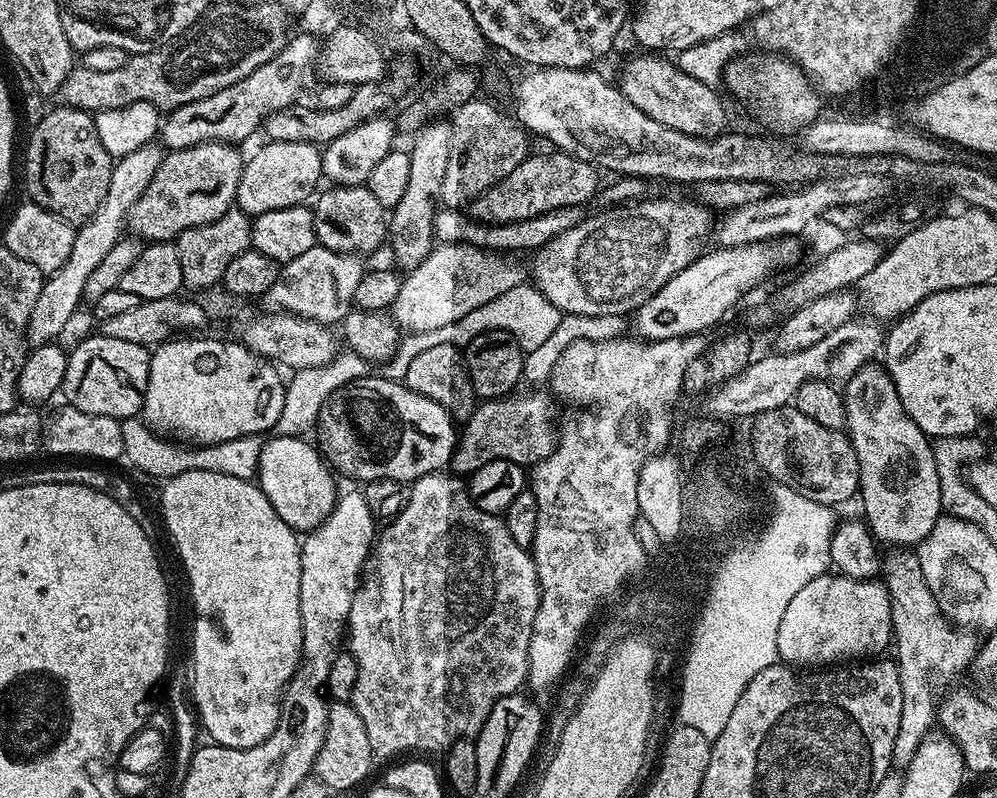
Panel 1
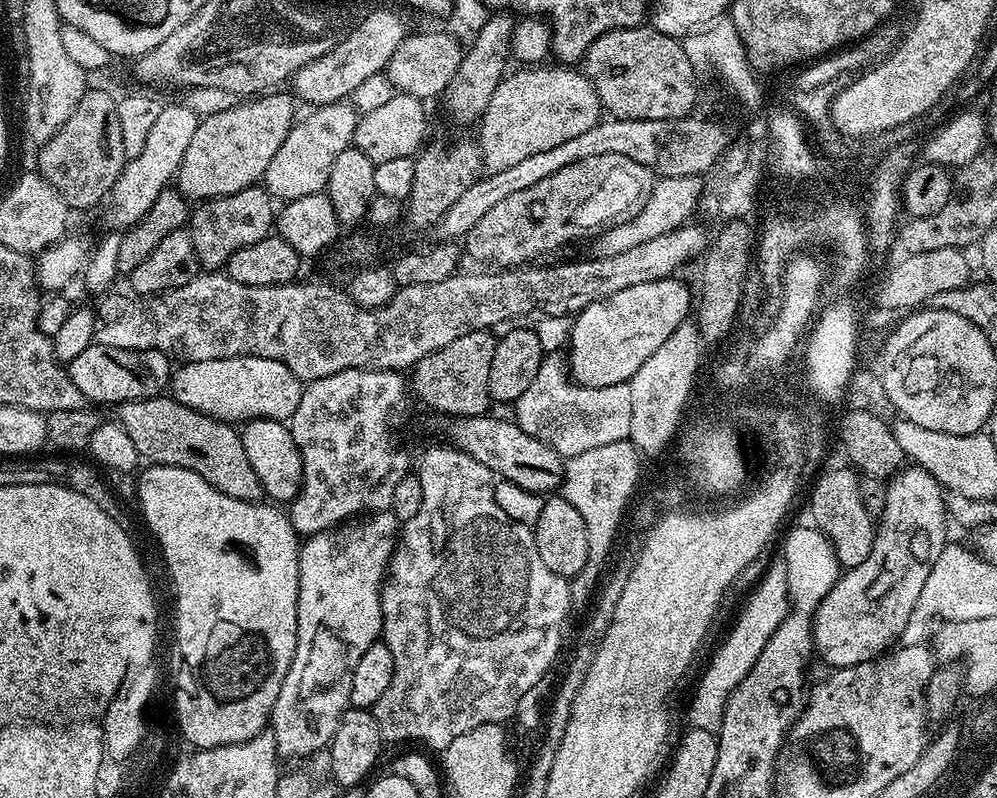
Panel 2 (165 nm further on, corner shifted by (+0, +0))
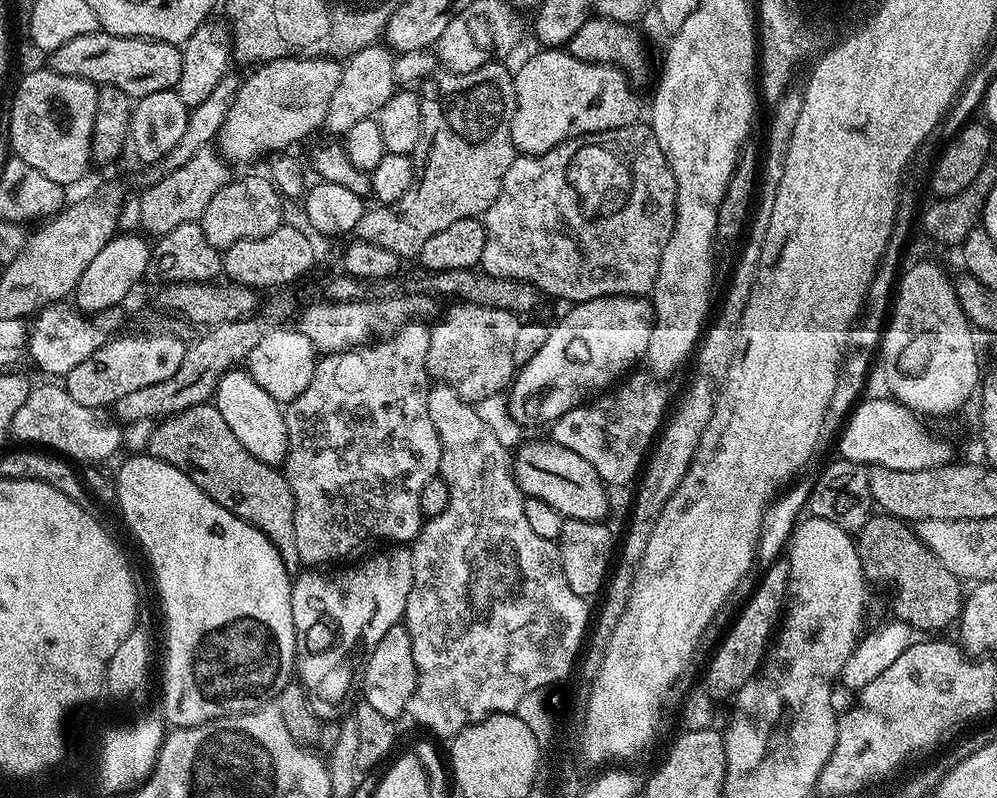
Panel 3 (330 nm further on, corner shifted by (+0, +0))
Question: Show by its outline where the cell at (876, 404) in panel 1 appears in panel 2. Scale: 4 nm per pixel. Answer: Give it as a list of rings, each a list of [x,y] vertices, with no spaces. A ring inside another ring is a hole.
[[[904,466],[887,481],[886,487],[888,493],[884,515],[875,525],[876,537],[870,556],[866,558],[866,562],[847,569],[837,578],[836,585],[830,590],[830,594],[826,594],[826,598],[822,598],[820,609],[812,617],[812,642],[815,651],[832,670],[849,668],[883,656],[901,639],[907,622],[910,621],[911,611],[922,592],[922,586],[926,586],[926,578],[930,578],[930,570],[934,570],[938,554],[942,554],[945,544],[950,540],[946,492],[931,474],[922,468]]]

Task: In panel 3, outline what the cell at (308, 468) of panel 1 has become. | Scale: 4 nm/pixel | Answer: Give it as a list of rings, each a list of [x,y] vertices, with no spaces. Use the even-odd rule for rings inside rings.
[[[229,370],[218,382],[214,397],[216,409],[226,418],[226,426],[234,430],[238,442],[258,458],[258,462],[266,462],[273,466],[283,465],[288,459],[288,435],[284,421],[284,408],[254,378],[247,370]]]

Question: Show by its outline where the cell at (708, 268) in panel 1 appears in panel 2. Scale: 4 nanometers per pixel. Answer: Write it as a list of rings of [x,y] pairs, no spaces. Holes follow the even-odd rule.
[[[680,278],[642,282],[638,286],[630,286],[626,290],[618,290],[610,294],[602,302],[594,302],[586,306],[572,321],[572,335],[566,348],[566,363],[575,383],[586,388],[614,388],[629,383],[632,375],[678,330],[678,326],[689,319],[688,311],[693,311],[694,296],[688,293],[688,288]]]

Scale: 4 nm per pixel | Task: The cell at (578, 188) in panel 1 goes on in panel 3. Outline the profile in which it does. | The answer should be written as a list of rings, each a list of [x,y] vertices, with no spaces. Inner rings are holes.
[[[637,122],[618,128],[618,140],[622,148],[626,148],[626,152],[630,154],[638,154],[632,158],[636,170],[636,188],[630,200],[630,204],[638,204],[638,218],[630,222],[630,216],[626,216],[626,212],[622,210],[606,224],[612,246],[602,250],[588,250],[588,210],[580,210],[576,196],[590,196],[592,202],[594,196],[598,196],[598,188],[604,188],[604,172],[598,166],[602,166],[602,152],[608,152],[610,140],[616,140],[616,128],[567,140],[554,146],[554,150],[546,150],[546,154],[541,156],[520,154],[514,162],[510,162],[510,170],[506,170],[506,178],[502,178],[502,190],[498,190],[498,198],[494,198],[482,217],[486,230],[486,250],[482,250],[479,267],[483,275],[530,282],[545,297],[557,296],[560,300],[572,300],[568,302],[573,305],[584,304],[587,300],[597,300],[603,296],[644,298],[651,293],[658,278],[662,250],[666,250],[666,242],[670,242],[676,221],[674,176],[647,123]]]

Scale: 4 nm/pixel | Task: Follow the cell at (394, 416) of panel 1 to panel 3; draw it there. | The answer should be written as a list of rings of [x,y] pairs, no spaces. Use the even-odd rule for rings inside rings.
[[[546,438],[522,445],[514,452],[512,476],[525,497],[533,496],[538,502],[546,502],[546,506],[554,506],[560,516],[569,520],[597,523],[609,519],[609,489],[603,478],[586,458],[574,454],[574,450],[566,450],[566,446],[553,444]]]

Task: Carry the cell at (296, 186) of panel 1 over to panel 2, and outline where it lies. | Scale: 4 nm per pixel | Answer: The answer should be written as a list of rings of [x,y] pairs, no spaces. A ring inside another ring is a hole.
[[[351,103],[321,104],[309,112],[312,113],[305,120],[300,118],[293,123],[290,134],[286,134],[286,142],[278,146],[278,154],[274,154],[270,166],[266,166],[262,184],[269,197],[277,201],[287,202],[294,198],[306,198],[306,194],[324,192],[334,158],[338,158],[338,154],[352,144],[358,113]]]

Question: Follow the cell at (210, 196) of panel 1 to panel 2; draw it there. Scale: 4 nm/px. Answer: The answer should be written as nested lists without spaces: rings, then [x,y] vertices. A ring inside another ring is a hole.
[[[273,90],[237,102],[230,110],[222,110],[218,114],[203,117],[198,130],[194,130],[194,138],[190,141],[190,146],[186,146],[186,158],[182,158],[180,171],[176,173],[174,184],[178,191],[189,201],[203,202],[211,200],[213,196],[229,196],[238,190],[259,185],[266,174],[266,166],[270,166],[274,154],[278,154],[278,146],[286,142],[286,134],[290,134],[298,116],[295,106],[292,105],[293,97],[285,92]]]

